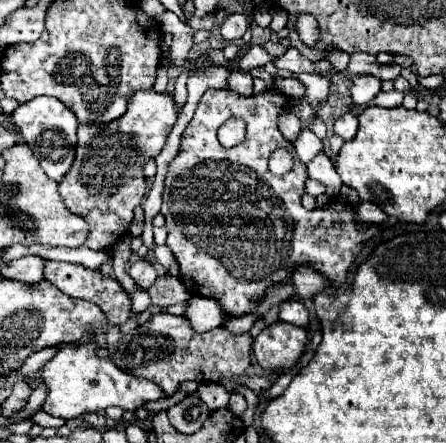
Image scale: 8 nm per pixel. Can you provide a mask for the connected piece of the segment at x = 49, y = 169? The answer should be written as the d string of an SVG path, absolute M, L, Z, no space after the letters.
M34 97L32 101L20 105L12 113L12 125L18 129L18 133L22 133L24 143L30 145L46 175L56 183L60 183L66 171L70 171L70 165L74 163L76 129L78 129L74 113L54 97Z

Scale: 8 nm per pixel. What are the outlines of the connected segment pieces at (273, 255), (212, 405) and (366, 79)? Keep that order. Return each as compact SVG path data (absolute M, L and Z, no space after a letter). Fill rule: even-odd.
M208 89L202 95L192 121L182 133L180 153L170 163L164 181L162 213L166 217L168 231L166 245L180 265L180 279L190 295L216 299L222 311L230 317L252 313L256 309L256 303L266 297L266 291L272 285L284 283L304 263L314 267L314 271L326 275L330 281L346 283L354 257L362 251L364 243L380 233L380 227L376 223L364 223L356 219L354 205L344 197L338 197L338 201L332 199L324 209L306 211L300 203L304 181L308 177L306 165L302 161L296 159L294 169L282 177L270 173L268 155L278 147L288 147L292 151L292 145L282 137L278 129L278 117L284 109L288 109L290 101L292 99L278 89L250 97L242 97L228 89ZM230 117L244 119L248 125L248 133L244 143L236 145L234 149L224 149L218 143L216 131Z
M202 381L198 387L198 397L208 405L210 411L222 409L228 405L228 391L224 387L220 387L218 383L210 383L210 381Z
M356 75L350 87L350 99L356 105L366 105L374 95L380 93L380 79L374 75Z

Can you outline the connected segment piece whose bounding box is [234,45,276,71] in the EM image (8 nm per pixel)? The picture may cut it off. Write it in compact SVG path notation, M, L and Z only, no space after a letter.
M252 45L252 47L248 49L246 57L242 57L240 61L234 61L234 65L242 67L244 71L250 71L250 69L254 69L254 67L262 67L262 65L266 65L266 63L274 63L274 59L276 59L276 55L266 53L260 45Z

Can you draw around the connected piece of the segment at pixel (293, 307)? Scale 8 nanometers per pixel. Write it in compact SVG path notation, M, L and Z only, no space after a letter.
M298 299L284 301L280 303L280 321L296 325L296 327L308 327L308 311Z

